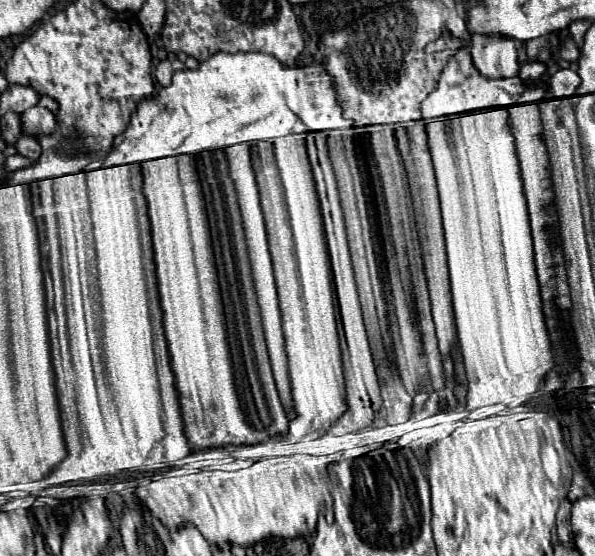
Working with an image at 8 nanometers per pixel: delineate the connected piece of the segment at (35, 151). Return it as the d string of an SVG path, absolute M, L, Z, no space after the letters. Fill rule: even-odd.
M22 135L16 143L16 149L20 155L24 155L28 159L40 159L40 155L42 155L42 147L36 141L36 137L32 137L32 135Z

